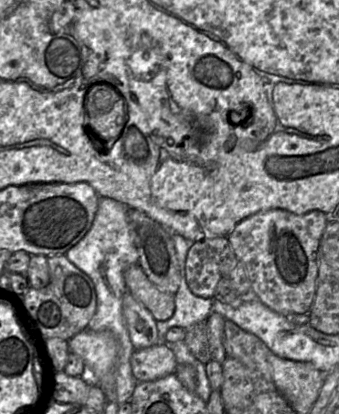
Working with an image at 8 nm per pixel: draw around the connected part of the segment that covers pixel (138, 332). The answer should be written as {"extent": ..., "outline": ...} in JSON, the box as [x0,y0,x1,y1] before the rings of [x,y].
{"extent":[122,292,160,350],"outline":[[[128,292],[122,299],[122,311],[134,350],[151,347],[160,342],[157,321],[151,312]]]}

